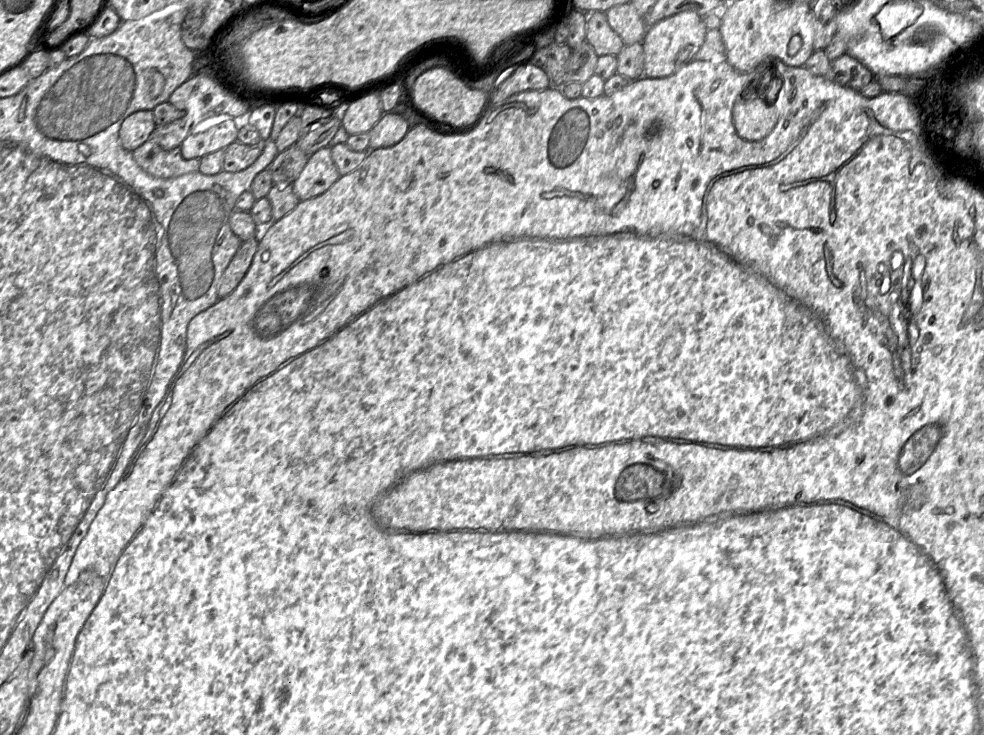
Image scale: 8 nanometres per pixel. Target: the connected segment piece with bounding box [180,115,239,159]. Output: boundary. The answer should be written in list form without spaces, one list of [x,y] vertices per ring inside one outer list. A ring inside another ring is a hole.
[[[218,115],[213,120],[219,122],[204,131],[192,132],[182,142],[180,148],[184,159],[202,158],[219,149],[225,149],[237,140],[239,129],[232,116]]]

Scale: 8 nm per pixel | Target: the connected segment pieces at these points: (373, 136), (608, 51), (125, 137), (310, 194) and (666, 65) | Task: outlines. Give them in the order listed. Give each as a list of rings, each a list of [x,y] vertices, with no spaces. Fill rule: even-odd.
[[[384,113],[369,132],[369,149],[393,146],[400,142],[409,130],[408,123],[401,115]]]
[[[595,11],[586,14],[586,42],[593,47],[598,56],[617,56],[625,44],[609,25],[606,13]]]
[[[140,110],[129,115],[121,124],[119,139],[122,146],[133,152],[144,144],[156,127],[153,112]]]
[[[324,147],[309,157],[303,171],[293,182],[293,189],[300,201],[309,200],[326,192],[339,178],[331,147]]]
[[[685,10],[666,17],[649,27],[642,41],[645,53],[643,76],[664,78],[686,66],[702,47],[707,30],[703,17],[693,10]]]

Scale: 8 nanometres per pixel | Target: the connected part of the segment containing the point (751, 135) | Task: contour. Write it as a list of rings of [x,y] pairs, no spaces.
[[[777,90],[773,104],[767,104],[761,99],[739,99],[738,95],[732,114],[738,136],[742,140],[762,140],[777,125]]]

